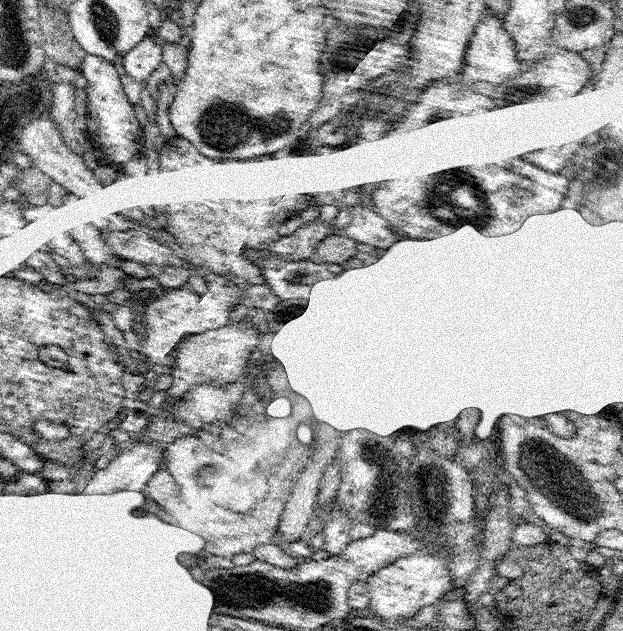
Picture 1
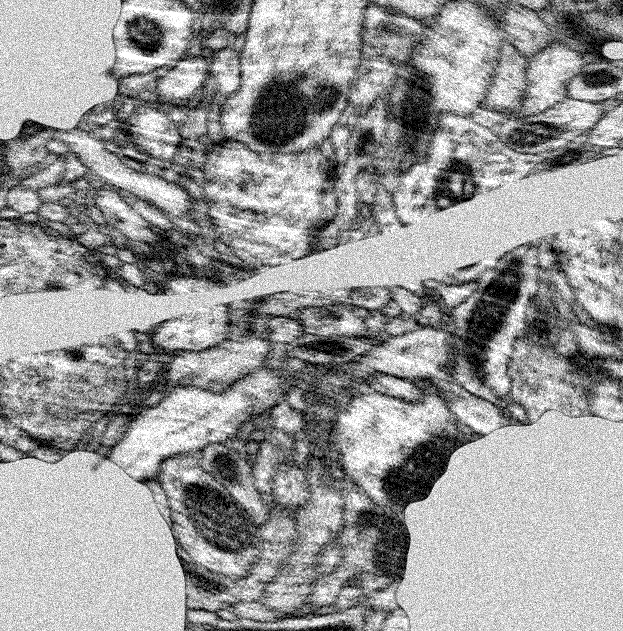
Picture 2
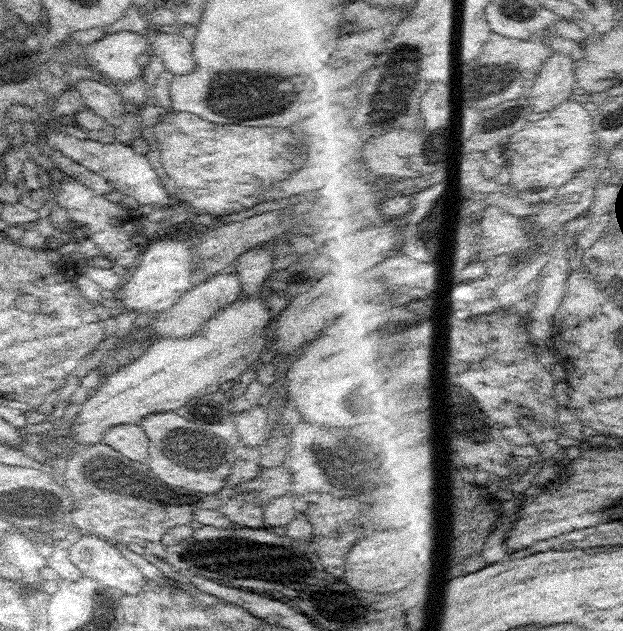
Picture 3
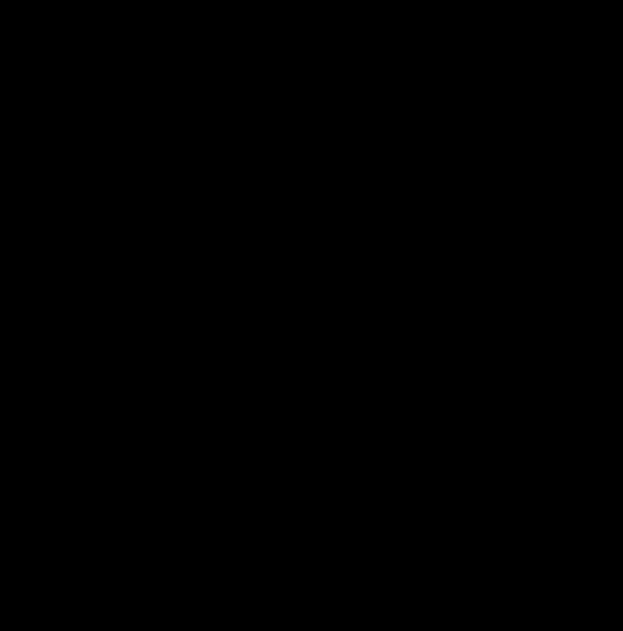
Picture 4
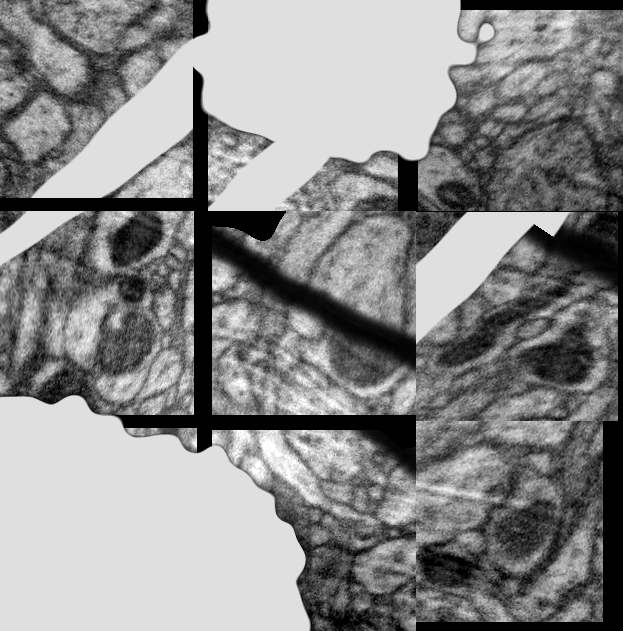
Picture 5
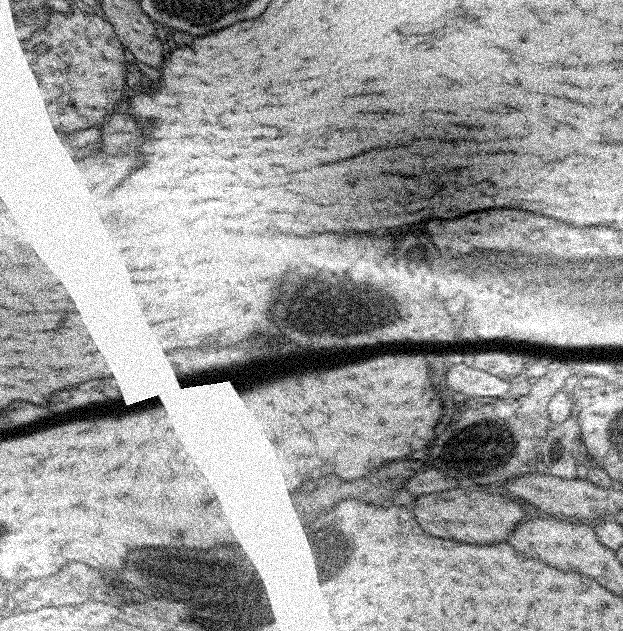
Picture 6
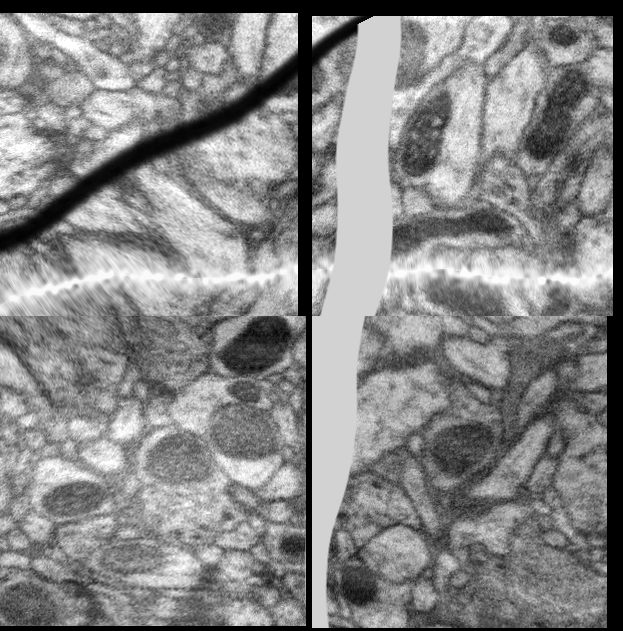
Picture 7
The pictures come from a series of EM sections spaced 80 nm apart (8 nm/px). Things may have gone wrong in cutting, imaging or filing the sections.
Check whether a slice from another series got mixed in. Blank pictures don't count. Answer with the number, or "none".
6

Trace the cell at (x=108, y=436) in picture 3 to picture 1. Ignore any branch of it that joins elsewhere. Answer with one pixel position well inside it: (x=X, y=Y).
(x=163, y=489)

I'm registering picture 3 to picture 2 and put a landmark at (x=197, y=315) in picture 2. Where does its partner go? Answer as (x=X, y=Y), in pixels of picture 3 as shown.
(x=166, y=263)

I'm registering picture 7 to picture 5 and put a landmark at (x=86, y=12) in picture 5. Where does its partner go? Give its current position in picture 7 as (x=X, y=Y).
(x=232, y=182)

